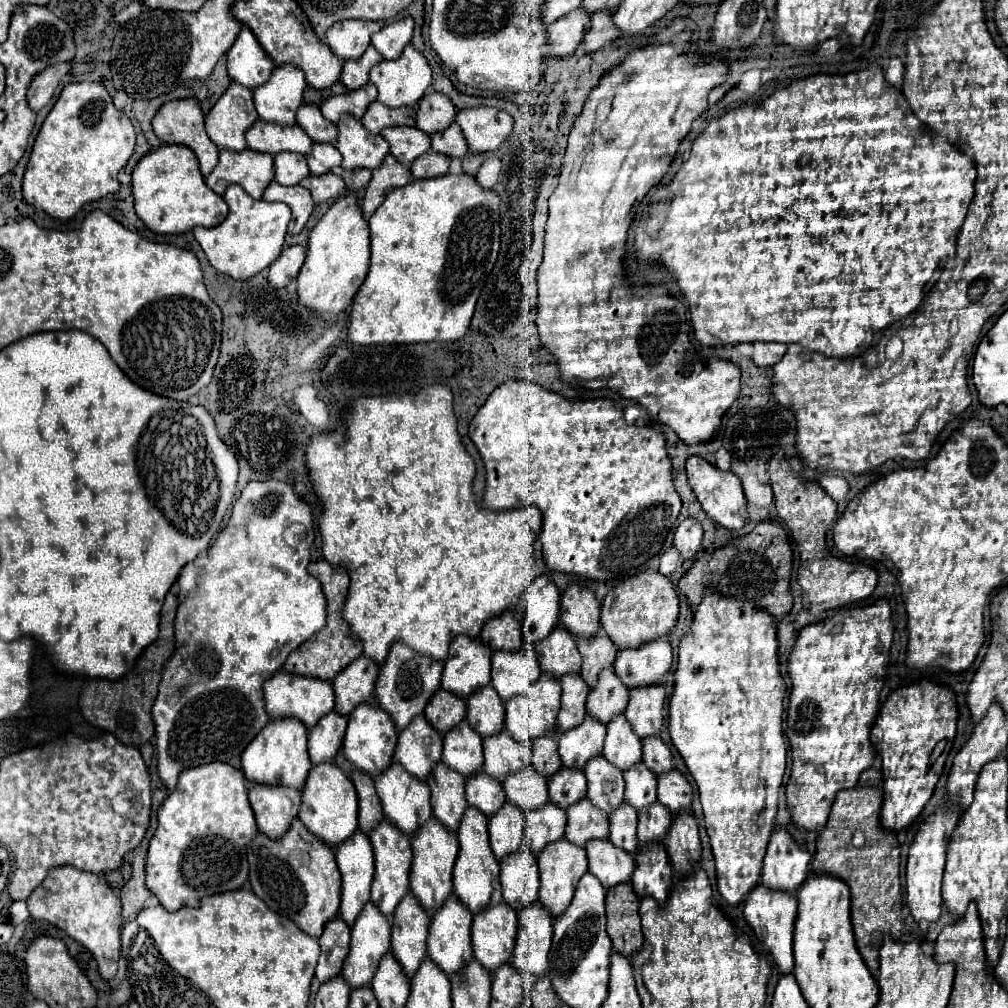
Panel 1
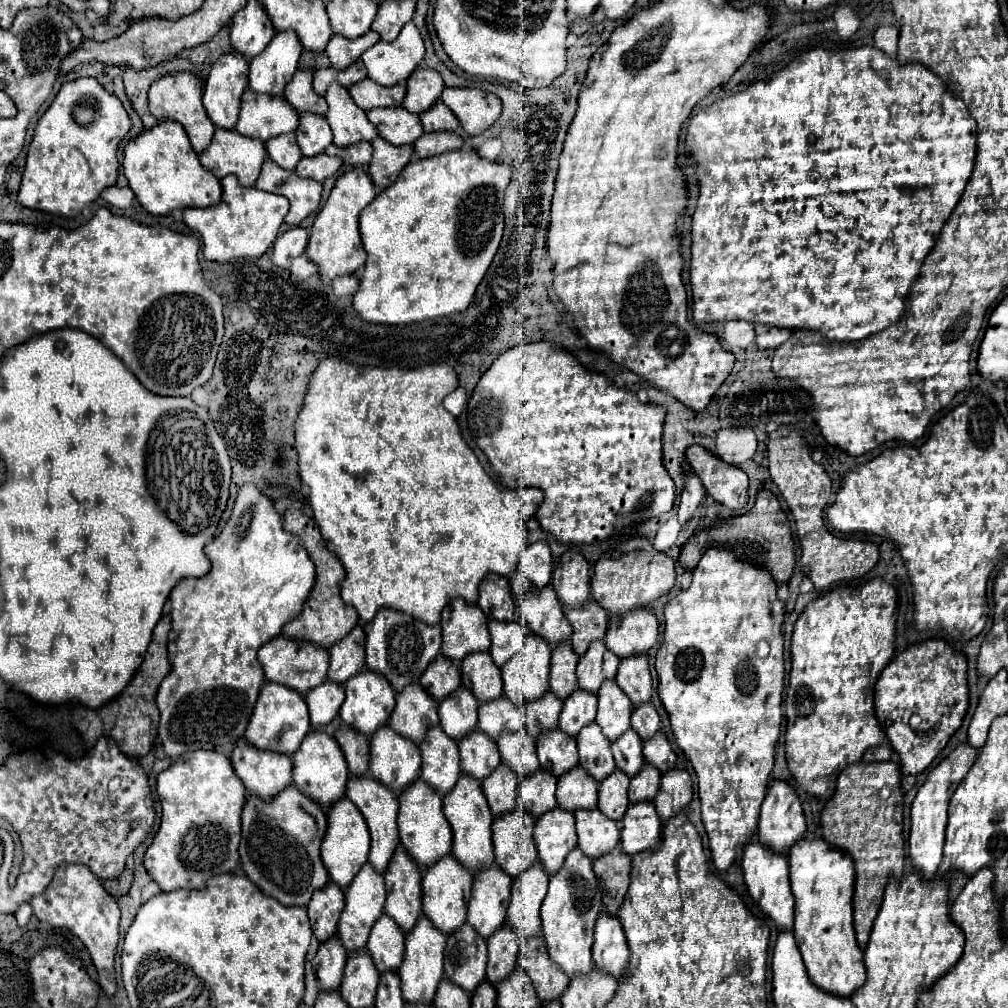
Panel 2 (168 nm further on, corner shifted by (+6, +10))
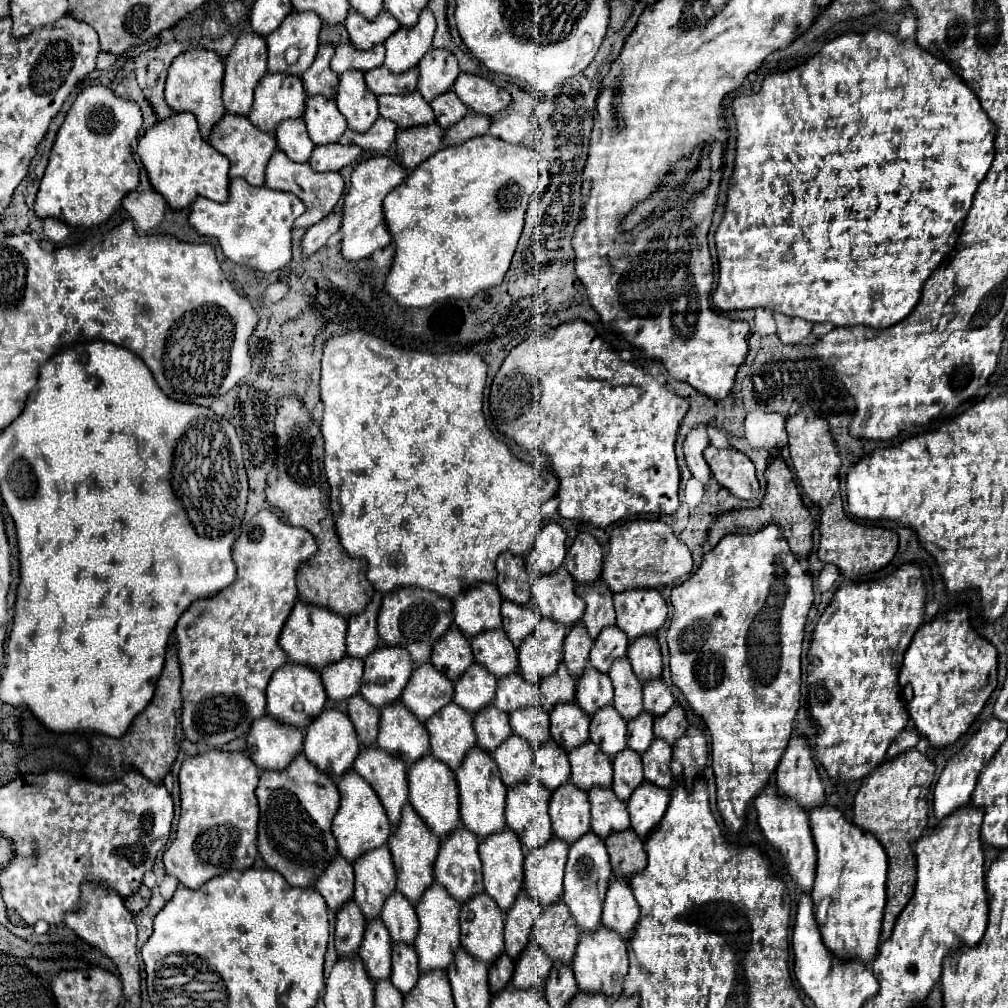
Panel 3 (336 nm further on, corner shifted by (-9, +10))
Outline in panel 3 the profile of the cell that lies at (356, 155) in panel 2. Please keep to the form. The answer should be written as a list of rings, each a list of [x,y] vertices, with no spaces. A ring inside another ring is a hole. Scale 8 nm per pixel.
[[[378,118],[372,124],[372,130],[364,132],[364,134],[356,134],[354,130],[346,130],[340,138],[340,144],[358,144],[364,150],[372,150],[376,154],[386,154],[390,150],[390,146],[394,144],[396,138],[396,130],[398,126],[392,120],[386,118]]]

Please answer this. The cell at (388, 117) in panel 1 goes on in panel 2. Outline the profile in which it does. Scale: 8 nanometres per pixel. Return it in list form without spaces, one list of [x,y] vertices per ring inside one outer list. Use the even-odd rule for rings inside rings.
[[[367,78],[367,80],[357,82],[355,86],[351,86],[349,94],[355,100],[355,104],[365,112],[373,110],[373,108],[395,108],[395,106],[403,106],[405,84],[399,84],[399,86],[393,86],[393,88],[385,88],[385,86],[373,84]]]

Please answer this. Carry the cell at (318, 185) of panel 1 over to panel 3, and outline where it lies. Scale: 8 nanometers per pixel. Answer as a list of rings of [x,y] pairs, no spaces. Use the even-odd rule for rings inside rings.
[[[334,142],[328,146],[314,146],[308,164],[318,172],[338,172],[344,166],[352,164],[360,156],[360,152],[362,152],[362,148],[356,144],[342,146],[342,144]]]

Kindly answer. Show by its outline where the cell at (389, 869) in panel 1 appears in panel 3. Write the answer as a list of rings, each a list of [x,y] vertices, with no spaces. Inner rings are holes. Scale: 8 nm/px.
[[[374,746],[372,750],[360,750],[352,768],[366,778],[370,786],[374,786],[390,822],[394,824],[396,818],[400,818],[404,802],[408,802],[404,762],[400,762],[400,758],[392,758],[392,754],[384,754],[384,750]]]

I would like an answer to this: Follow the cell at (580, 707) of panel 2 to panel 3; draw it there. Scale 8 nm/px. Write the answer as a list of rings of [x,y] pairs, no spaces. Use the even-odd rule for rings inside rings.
[[[584,670],[580,682],[576,682],[576,702],[586,714],[594,714],[602,706],[612,704],[612,682],[608,674],[600,674],[598,670]]]

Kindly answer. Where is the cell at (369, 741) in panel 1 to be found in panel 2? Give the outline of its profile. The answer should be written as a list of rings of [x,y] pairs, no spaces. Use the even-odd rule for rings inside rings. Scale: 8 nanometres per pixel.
[[[369,670],[349,678],[349,682],[345,682],[345,702],[339,710],[339,718],[347,728],[353,728],[359,734],[365,734],[367,738],[373,736],[381,726],[387,724],[389,714],[393,712],[395,706],[395,694],[393,688],[389,686],[389,682],[381,676],[381,674],[373,674]]]

